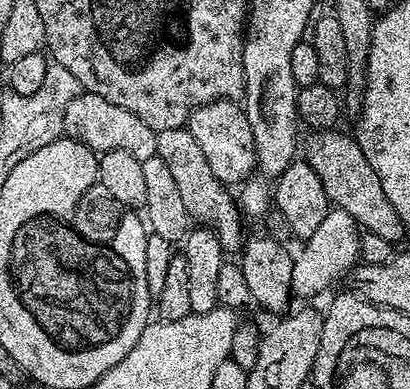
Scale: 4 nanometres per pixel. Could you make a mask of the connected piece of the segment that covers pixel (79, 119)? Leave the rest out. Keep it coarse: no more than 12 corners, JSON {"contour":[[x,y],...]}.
{"contour":[[91,91],[72,97],[62,130],[95,153],[157,154],[158,132]]}

